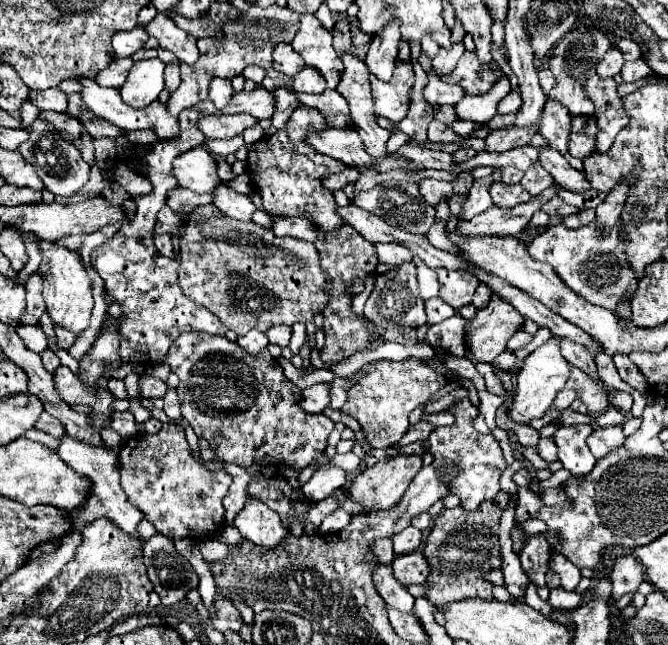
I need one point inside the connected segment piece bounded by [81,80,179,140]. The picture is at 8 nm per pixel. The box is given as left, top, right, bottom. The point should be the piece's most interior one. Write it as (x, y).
(106, 102)

